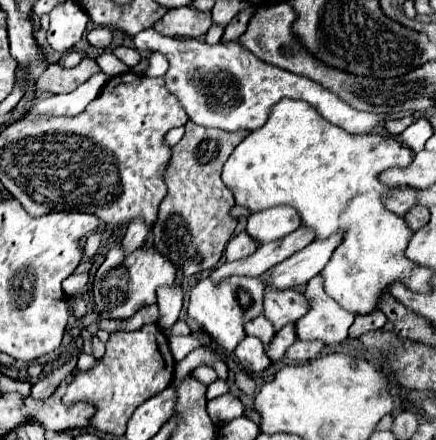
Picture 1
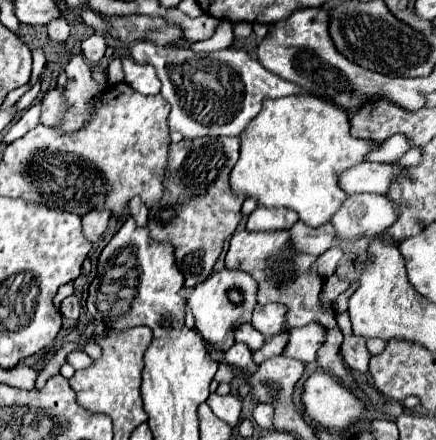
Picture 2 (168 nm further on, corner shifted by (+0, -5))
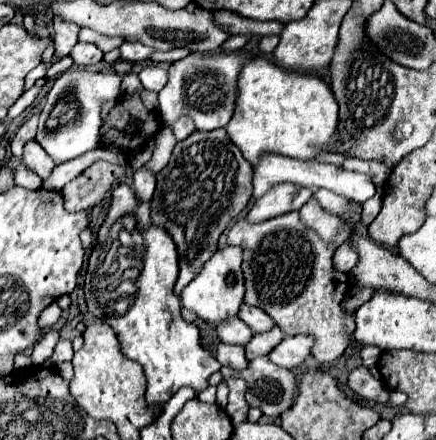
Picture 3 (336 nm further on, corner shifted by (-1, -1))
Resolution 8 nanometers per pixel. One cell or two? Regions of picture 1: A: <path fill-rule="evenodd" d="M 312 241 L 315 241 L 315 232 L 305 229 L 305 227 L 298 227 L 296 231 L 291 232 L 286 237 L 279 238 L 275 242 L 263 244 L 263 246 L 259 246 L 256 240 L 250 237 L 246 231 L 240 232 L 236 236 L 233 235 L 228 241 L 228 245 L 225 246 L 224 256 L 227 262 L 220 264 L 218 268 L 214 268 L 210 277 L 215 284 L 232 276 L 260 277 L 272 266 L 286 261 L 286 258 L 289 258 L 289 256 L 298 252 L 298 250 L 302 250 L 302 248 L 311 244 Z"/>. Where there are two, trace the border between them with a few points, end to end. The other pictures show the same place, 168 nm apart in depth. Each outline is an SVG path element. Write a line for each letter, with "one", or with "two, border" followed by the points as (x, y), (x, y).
A: two, border (259, 247), (245, 257), (227, 261)

